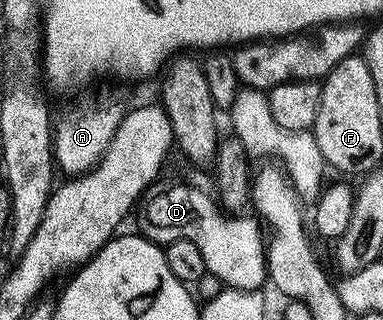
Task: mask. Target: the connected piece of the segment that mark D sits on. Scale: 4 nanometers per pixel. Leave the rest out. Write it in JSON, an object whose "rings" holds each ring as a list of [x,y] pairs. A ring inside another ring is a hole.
{"rings":[[[179,183],[156,189],[138,206],[135,215],[138,234],[165,247],[180,241],[193,243],[205,260],[208,274],[216,275],[224,288],[257,291],[264,286],[262,283],[268,282],[263,227],[256,216],[229,218],[209,193],[208,196],[197,187]]]}

